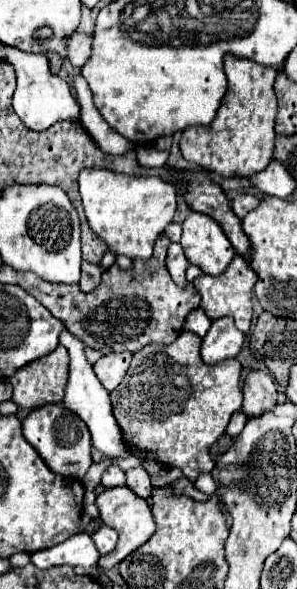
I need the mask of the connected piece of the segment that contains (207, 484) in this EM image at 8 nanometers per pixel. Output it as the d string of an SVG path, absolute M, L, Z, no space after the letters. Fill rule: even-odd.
M201 474L201 476L197 478L195 486L197 486L201 492L205 492L205 494L215 494L215 492L217 492L217 484L215 484L215 481L209 474Z

